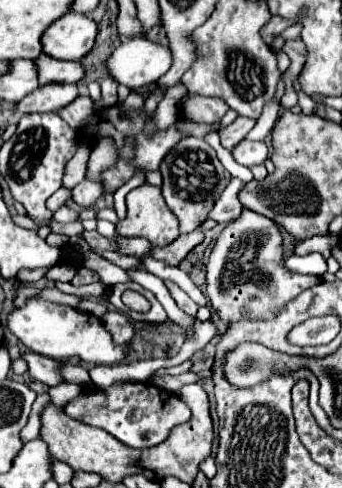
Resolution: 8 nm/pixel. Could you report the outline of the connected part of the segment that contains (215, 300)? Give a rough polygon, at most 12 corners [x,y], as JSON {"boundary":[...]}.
{"boundary":[[248,209],[206,271],[226,325],[274,319],[320,283],[284,267],[278,225]]}

